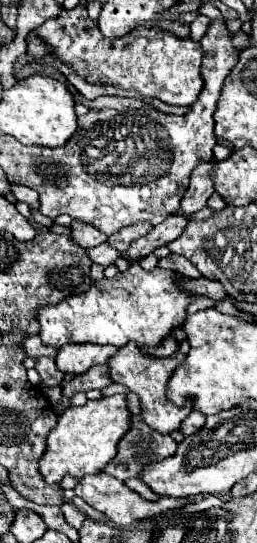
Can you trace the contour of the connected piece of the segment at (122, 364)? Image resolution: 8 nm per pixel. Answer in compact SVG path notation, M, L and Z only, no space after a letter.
M129 342L127 346L119 348L119 352L109 360L109 374L113 378L113 382L119 382L123 386L127 386L131 392L135 392L141 398L141 406L143 406L143 414L141 418L157 432L161 434L171 434L175 430L181 428L181 422L191 414L189 406L173 406L173 402L167 400L167 384L169 378L173 376L173 370L185 360L183 352L175 352L171 356L165 358L153 358L143 354L141 350L137 350L137 346L133 346L133 342Z

